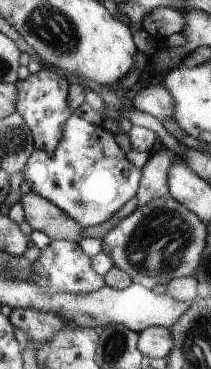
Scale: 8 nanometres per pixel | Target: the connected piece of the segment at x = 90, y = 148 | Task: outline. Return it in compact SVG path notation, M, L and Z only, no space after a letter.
M79 113L72 115L65 124L60 145L53 151L33 151L23 170L24 179L31 191L40 194L49 202L56 203L69 218L81 226L95 227L114 216L140 188L143 170L127 160L123 150L117 146L115 134L101 128L97 123L87 122Z

